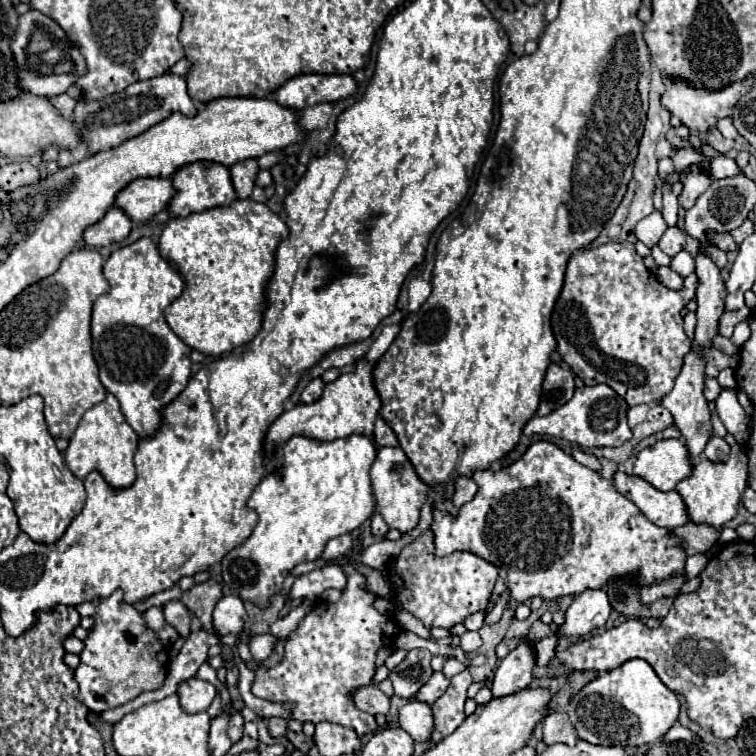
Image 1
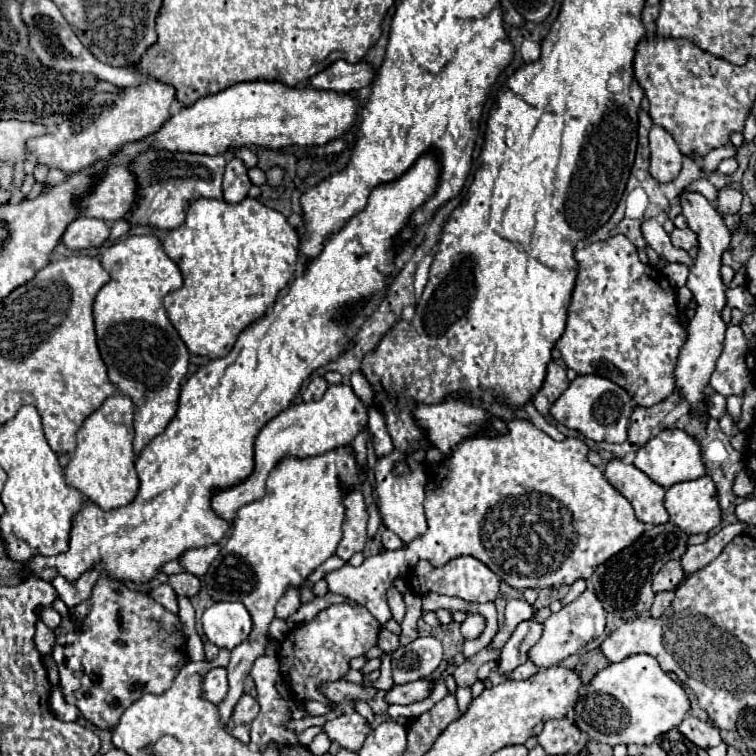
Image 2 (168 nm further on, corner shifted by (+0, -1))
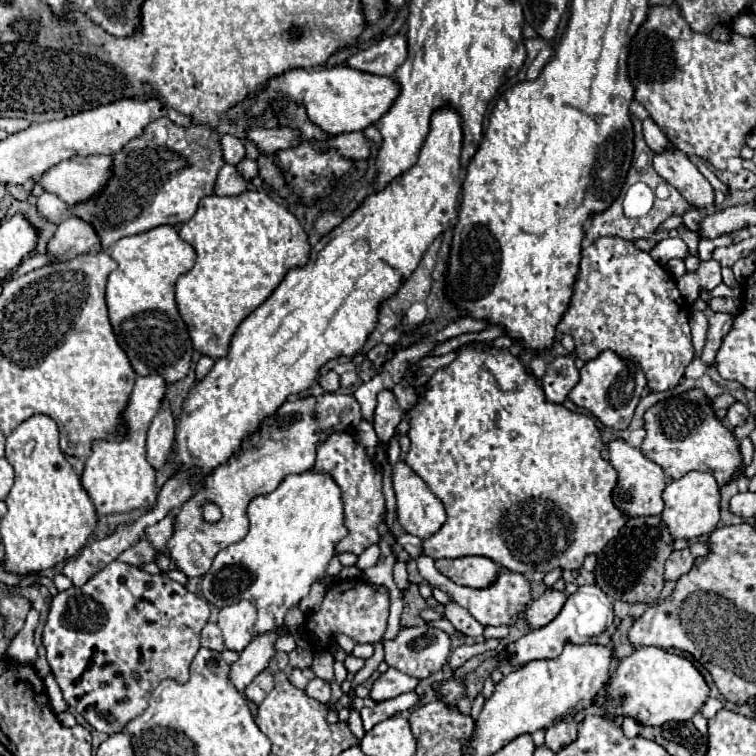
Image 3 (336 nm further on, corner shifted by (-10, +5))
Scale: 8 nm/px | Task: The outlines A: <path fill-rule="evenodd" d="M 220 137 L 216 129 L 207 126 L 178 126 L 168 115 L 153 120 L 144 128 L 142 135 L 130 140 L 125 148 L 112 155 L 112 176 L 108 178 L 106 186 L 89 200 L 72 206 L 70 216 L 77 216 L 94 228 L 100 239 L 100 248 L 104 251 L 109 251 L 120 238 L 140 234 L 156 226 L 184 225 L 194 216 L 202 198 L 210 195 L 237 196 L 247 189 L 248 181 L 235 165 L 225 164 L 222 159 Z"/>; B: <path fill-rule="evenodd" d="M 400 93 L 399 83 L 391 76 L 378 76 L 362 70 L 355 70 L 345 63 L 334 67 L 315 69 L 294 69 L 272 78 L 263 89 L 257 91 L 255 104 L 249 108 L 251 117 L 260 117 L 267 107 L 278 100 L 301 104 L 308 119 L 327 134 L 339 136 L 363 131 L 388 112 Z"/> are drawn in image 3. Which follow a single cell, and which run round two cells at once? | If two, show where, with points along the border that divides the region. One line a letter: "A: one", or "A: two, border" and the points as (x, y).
A: two, border (225, 164), (217, 172), (213, 183), (213, 194)
B: one

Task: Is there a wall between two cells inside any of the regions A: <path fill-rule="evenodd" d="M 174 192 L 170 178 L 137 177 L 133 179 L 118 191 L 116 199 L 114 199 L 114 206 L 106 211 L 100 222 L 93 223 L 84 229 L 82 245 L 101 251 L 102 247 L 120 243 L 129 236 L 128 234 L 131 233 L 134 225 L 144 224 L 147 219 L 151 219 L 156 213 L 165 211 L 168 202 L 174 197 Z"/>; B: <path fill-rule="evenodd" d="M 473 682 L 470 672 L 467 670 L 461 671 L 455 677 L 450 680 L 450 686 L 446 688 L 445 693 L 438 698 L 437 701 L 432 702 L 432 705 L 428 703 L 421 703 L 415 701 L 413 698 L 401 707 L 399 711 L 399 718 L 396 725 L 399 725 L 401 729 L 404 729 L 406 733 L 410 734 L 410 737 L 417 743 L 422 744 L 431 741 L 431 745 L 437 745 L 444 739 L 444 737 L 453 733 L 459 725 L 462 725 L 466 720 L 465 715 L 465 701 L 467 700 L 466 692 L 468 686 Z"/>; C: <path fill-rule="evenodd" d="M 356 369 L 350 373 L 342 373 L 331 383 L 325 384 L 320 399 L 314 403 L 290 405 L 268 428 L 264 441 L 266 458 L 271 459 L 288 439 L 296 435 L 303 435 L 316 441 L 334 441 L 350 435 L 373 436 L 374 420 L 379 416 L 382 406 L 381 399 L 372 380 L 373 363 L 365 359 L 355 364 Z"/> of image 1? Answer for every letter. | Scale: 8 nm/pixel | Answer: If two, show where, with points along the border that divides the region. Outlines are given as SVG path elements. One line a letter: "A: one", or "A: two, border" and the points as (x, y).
A: two, border (114, 206), (117, 206), (133, 225)
B: two, border (431, 706), (432, 729), (428, 737), (429, 740)
C: one

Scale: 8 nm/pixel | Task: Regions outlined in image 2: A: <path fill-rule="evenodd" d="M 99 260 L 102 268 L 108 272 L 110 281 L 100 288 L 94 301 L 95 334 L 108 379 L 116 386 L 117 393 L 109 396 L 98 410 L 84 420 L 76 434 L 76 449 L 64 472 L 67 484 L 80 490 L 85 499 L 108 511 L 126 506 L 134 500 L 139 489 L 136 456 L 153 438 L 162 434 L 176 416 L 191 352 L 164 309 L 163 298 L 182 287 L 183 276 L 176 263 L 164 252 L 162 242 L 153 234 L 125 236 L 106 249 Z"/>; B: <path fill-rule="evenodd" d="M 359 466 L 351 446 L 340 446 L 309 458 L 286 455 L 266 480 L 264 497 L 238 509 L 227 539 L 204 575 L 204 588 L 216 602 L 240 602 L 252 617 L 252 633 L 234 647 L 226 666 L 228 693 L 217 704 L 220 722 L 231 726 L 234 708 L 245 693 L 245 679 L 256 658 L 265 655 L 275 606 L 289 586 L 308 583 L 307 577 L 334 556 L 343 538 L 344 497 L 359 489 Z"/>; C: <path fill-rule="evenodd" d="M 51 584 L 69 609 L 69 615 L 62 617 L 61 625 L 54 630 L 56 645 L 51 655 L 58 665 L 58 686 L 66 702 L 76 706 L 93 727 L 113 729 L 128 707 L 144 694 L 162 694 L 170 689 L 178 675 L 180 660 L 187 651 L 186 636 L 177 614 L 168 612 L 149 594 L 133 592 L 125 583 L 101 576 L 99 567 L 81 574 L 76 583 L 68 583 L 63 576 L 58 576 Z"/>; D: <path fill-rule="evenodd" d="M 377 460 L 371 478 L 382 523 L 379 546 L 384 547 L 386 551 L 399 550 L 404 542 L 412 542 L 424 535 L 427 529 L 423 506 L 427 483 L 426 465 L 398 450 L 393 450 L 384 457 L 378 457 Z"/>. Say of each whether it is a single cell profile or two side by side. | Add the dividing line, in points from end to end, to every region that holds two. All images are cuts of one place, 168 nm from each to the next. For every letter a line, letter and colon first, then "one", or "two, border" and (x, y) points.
A: two, border (117, 393), (125, 395), (133, 404), (132, 424), (134, 437), (132, 449), (136, 455)
B: one
C: two, border (101, 577), (92, 587), (89, 597), (69, 609)
D: two, border (382, 527), (385, 526), (390, 529), (403, 542)

